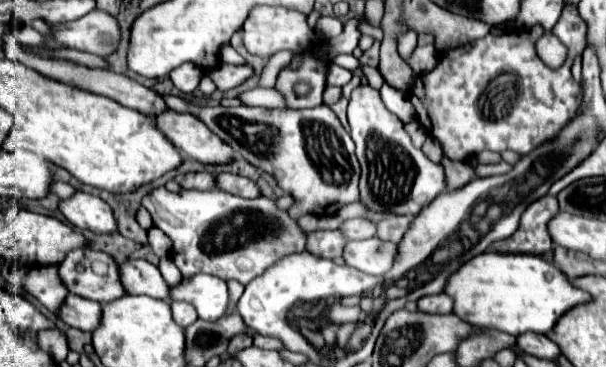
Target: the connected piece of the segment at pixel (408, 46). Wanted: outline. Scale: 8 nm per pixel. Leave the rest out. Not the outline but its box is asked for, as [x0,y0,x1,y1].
[398,31,418,59]

